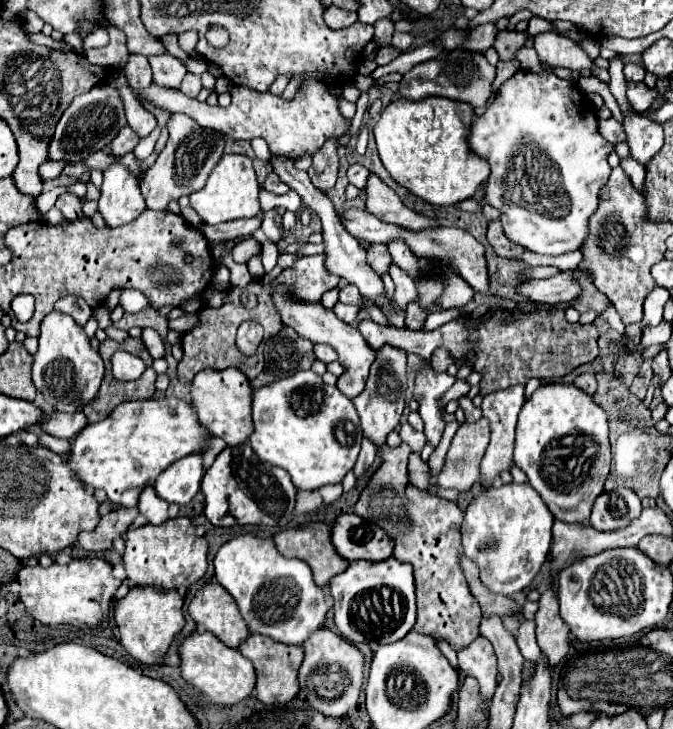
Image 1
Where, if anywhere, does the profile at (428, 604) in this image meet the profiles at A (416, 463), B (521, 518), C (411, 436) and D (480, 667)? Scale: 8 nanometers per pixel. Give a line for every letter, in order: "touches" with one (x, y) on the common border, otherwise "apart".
A: touches (408, 476)
B: touches (460, 534)
C: touches (407, 445)
D: touches (468, 644)

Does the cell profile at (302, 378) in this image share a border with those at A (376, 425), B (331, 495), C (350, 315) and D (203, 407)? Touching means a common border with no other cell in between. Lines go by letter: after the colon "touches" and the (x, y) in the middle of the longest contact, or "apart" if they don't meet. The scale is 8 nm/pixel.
A: touches (358, 417)
B: touches (330, 484)
C: apart
D: touches (252, 415)

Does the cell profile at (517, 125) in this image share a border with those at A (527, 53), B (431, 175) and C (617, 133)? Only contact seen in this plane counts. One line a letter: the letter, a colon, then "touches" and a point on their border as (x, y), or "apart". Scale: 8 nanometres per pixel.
A: touches (530, 70)
B: touches (478, 154)
C: touches (603, 135)

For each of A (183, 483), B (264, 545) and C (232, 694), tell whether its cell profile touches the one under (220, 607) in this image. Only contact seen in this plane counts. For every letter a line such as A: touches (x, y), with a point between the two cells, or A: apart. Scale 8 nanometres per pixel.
A: apart
B: touches (235, 602)
C: touches (221, 640)

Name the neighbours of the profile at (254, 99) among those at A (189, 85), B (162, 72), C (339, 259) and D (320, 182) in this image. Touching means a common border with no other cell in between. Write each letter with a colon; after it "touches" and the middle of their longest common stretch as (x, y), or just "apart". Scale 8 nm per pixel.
A: touches (187, 95)
B: touches (165, 86)
C: touches (283, 154)
D: touches (324, 144)

